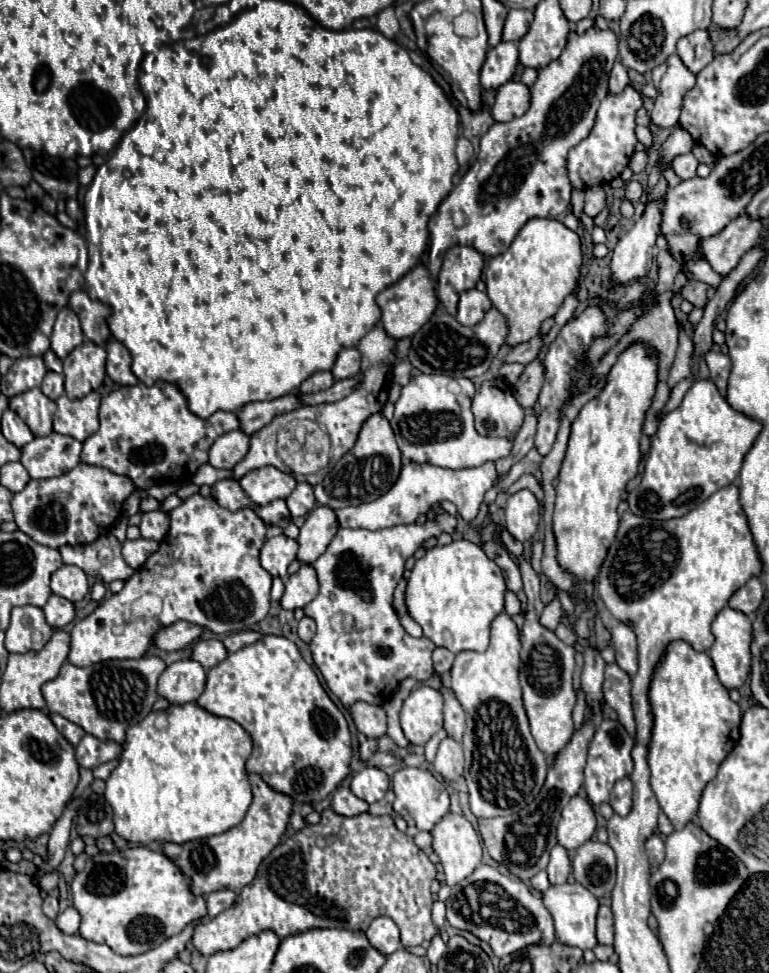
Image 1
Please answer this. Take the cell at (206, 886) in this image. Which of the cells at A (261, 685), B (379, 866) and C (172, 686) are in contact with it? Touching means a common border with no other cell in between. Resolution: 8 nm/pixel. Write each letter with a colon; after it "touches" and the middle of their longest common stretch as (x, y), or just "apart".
A: touches (272, 788)
B: touches (260, 864)
C: apart

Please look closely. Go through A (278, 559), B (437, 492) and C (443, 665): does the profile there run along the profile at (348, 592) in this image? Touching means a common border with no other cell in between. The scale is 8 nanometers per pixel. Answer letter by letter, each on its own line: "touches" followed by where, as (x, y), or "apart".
A: apart
B: touches (376, 529)
C: touches (431, 659)

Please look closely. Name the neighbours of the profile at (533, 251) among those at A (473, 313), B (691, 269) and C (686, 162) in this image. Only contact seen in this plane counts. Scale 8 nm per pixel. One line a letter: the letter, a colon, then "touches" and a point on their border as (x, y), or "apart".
A: touches (489, 298)
B: apart
C: apart

